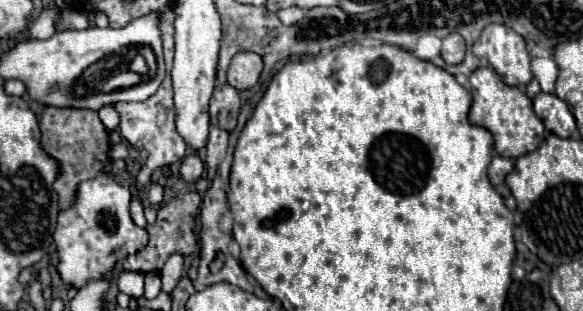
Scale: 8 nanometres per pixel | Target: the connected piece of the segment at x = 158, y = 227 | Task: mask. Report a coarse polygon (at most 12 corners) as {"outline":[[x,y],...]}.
{"outline":[[183,194],[145,226],[149,244],[123,260],[123,270],[161,270],[195,244],[201,196]]}

